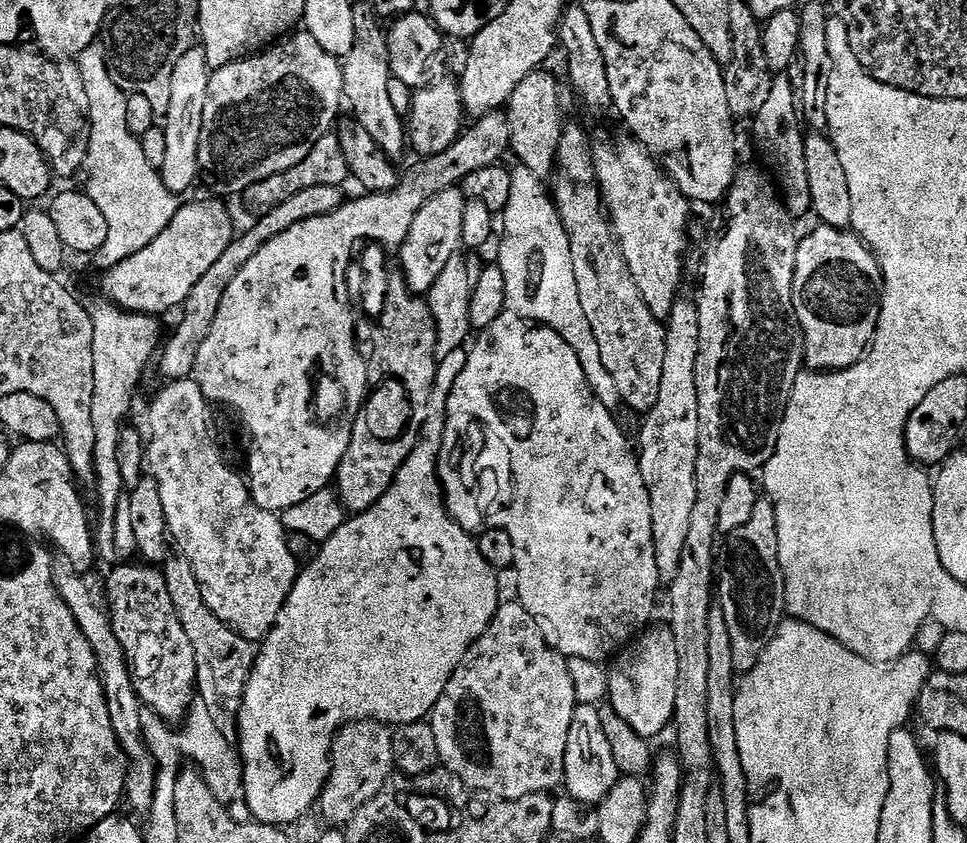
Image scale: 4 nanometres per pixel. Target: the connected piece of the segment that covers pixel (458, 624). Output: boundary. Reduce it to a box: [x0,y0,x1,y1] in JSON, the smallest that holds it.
[238,411,502,826]

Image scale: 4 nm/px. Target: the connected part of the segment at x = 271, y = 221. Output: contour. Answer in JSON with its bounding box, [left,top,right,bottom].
[159,186,346,381]

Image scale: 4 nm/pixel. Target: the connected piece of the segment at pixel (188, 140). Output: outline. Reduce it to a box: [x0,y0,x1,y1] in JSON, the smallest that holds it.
[158,46,212,194]

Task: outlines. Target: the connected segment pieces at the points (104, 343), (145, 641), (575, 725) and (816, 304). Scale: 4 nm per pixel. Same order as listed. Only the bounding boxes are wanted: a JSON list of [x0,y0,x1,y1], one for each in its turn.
[[91,302,161,550],[106,562,198,725],[562,704,621,806],[792,226,884,372]]

